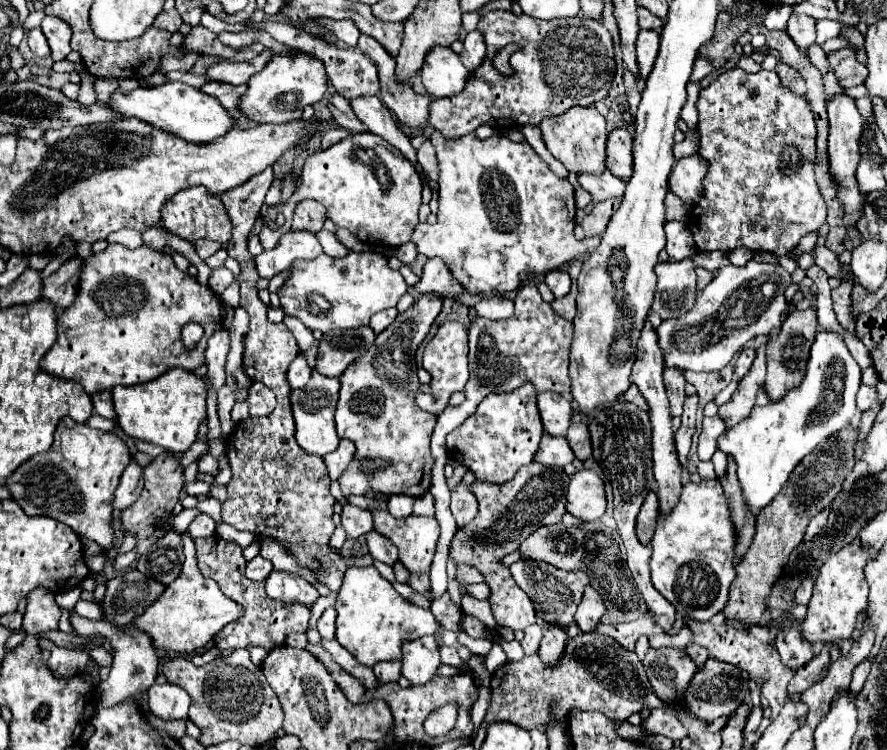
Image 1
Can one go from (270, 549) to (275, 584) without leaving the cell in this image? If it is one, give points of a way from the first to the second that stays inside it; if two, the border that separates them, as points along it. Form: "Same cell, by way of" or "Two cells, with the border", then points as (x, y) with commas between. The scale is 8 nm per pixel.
Two cells, with the border (273, 568), (281, 572), (298, 574), (307, 582), (310, 582), (321, 596)

